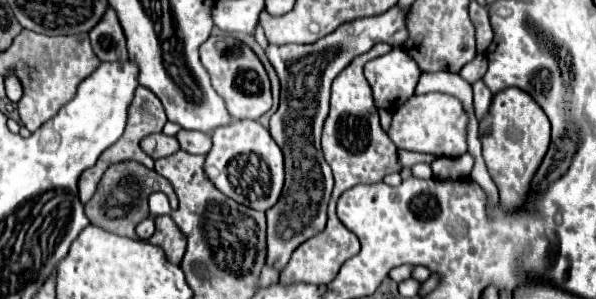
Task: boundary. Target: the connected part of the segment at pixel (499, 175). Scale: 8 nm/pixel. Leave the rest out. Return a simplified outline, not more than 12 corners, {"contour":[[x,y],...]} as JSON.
{"contour":[[519,88],[493,96],[479,124],[501,208],[519,212],[551,142]]}

